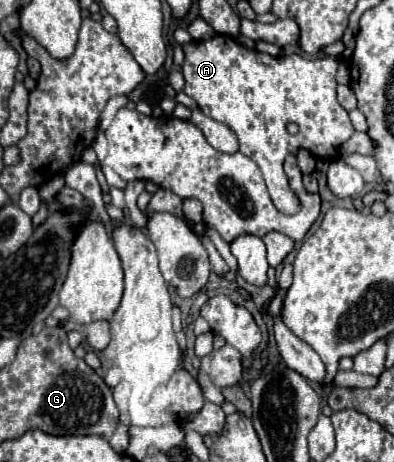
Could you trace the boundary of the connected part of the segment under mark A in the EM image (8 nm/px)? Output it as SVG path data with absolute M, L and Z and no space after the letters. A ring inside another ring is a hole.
M221 33L185 43L183 51L183 93L193 97L207 117L225 123L237 135L239 151L259 165L273 205L285 215L295 215L301 203L283 173L285 157L299 147L307 147L317 159L335 159L341 143L355 131L347 111L339 105L335 95L335 71L339 61L335 57L271 57L247 49L235 37ZM289 123L299 127L297 135L287 131Z

